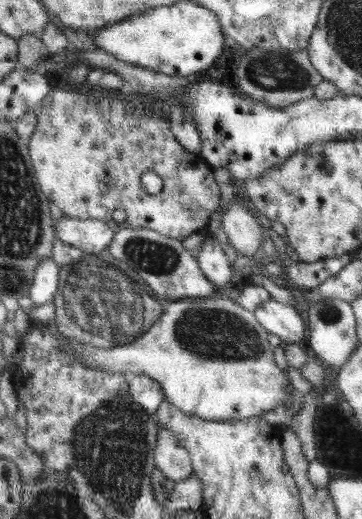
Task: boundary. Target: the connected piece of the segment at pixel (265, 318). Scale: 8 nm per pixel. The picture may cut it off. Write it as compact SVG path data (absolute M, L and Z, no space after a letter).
M271 298L253 312L275 341L298 344L304 339L304 320L295 308Z

